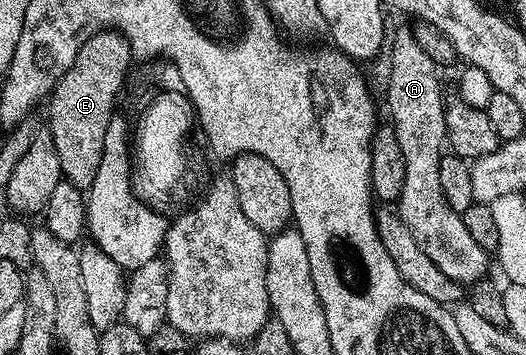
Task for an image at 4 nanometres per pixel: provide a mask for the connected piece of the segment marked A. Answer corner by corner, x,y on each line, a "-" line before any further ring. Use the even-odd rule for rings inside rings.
402,27
389,40
388,64
392,77
384,89
386,107
390,110
389,122
400,141
404,153
404,189
396,204
396,212
408,227
416,245
444,273
463,285
473,285
487,274
492,265
491,252
476,245
468,234
461,214
448,205
444,191
440,189
440,161
446,141
446,103
442,99
440,67
420,47
413,30

